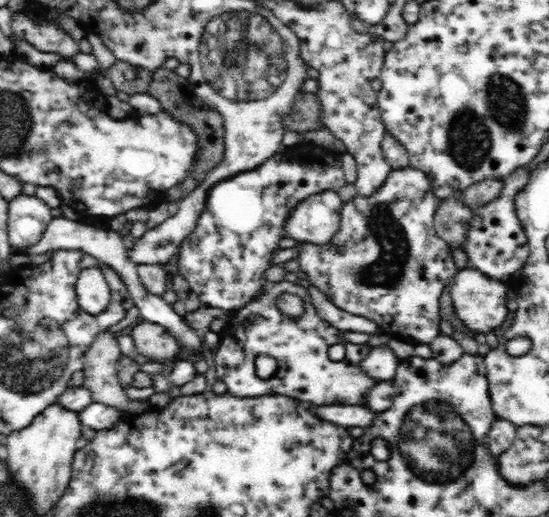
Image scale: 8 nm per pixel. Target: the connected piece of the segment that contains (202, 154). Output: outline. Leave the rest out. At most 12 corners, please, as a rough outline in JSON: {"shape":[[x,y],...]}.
{"shape":[[175,70],[151,74],[146,93],[192,127],[197,155],[191,174],[172,190],[179,202],[221,163],[224,117]]}

